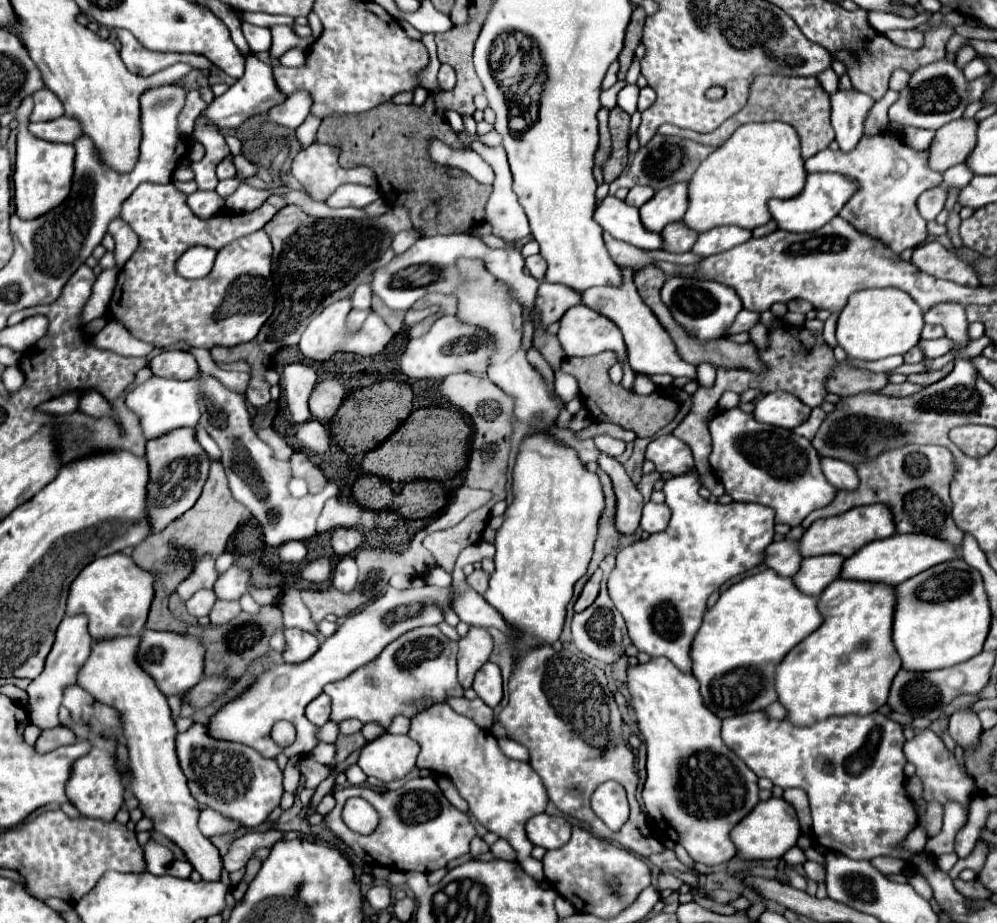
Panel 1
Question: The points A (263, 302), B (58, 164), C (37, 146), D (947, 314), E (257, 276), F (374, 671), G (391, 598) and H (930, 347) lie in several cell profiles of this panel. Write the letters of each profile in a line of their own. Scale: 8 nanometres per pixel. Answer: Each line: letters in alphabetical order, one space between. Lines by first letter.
A E
B C
D
F
G
H

